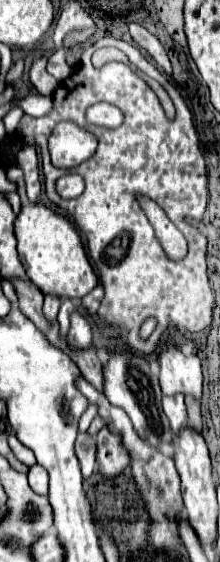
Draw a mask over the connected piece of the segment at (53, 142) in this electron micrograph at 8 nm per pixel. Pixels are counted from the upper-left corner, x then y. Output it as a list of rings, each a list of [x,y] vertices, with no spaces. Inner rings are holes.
[[[70,120],[56,124],[48,138],[50,160],[56,168],[74,168],[92,158],[96,148],[98,138]]]

